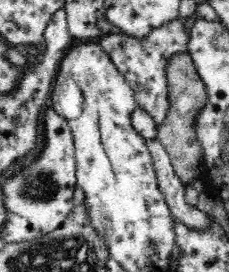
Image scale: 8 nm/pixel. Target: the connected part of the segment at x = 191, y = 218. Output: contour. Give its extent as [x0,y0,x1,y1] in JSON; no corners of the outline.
[144,138,207,226]

